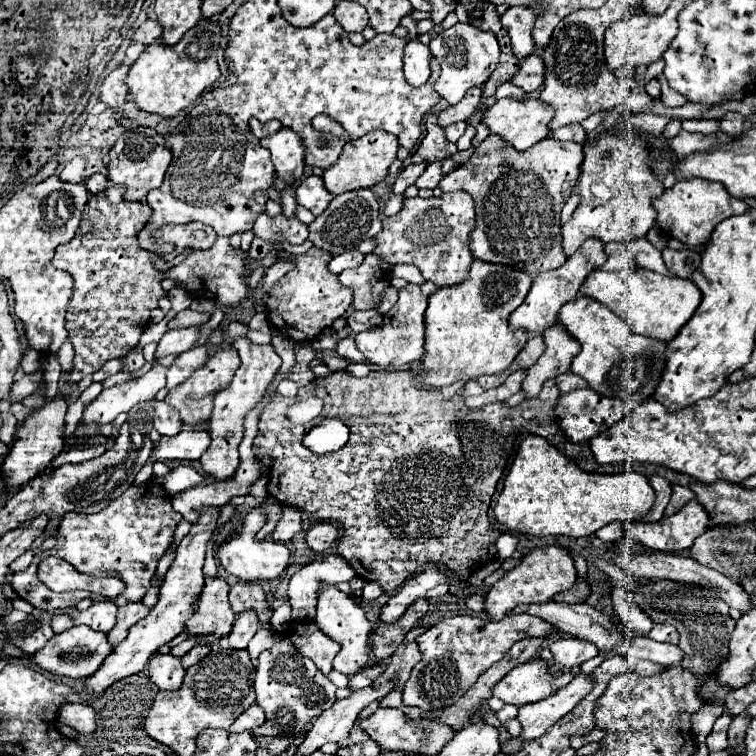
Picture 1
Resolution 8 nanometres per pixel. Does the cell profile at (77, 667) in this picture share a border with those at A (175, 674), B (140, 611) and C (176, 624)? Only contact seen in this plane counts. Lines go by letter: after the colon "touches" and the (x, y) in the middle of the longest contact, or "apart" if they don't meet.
A: apart
B: touches (108, 641)
C: touches (101, 664)

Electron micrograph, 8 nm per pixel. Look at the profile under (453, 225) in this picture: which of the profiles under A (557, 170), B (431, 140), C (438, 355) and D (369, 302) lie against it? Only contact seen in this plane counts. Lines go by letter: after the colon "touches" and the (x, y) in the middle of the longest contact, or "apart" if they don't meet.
A: touches (475, 216)
B: apart
C: touches (462, 281)
D: touches (383, 259)

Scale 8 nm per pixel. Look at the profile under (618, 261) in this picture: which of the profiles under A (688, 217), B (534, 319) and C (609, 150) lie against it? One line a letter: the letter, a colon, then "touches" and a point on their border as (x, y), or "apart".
A: apart
B: touches (606, 255)
C: touches (616, 241)

